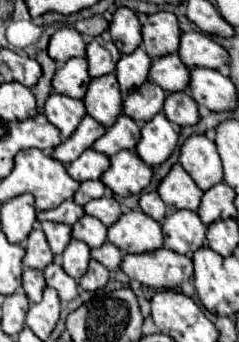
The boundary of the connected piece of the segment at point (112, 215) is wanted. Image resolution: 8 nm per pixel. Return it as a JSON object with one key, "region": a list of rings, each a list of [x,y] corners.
{"region":[[[106,188],[106,194],[102,198],[88,202],[84,206],[84,210],[86,210],[86,214],[98,218],[104,226],[112,226],[122,216],[122,208],[109,188]]]}

